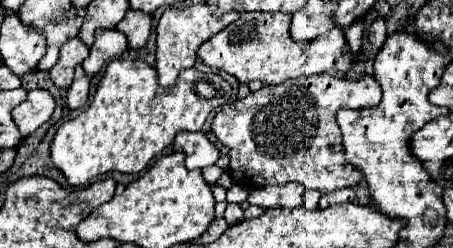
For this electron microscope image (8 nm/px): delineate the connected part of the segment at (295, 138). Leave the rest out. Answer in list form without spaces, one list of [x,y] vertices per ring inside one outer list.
[[[327,73],[299,77],[281,85],[265,85],[241,101],[225,105],[213,119],[211,131],[231,147],[231,179],[245,187],[283,185],[297,181],[323,195],[335,189],[355,187],[363,173],[345,159],[341,129],[335,121],[339,109],[375,107],[381,101],[381,85],[373,75],[337,79]]]

